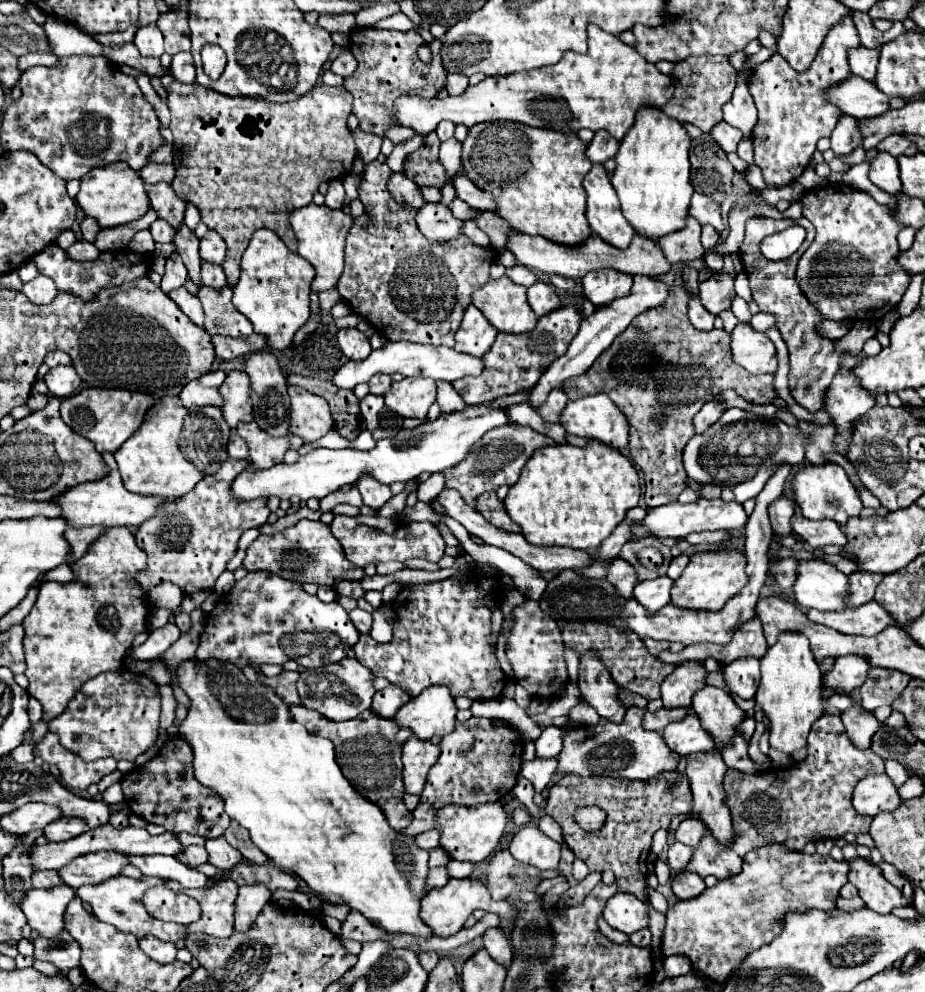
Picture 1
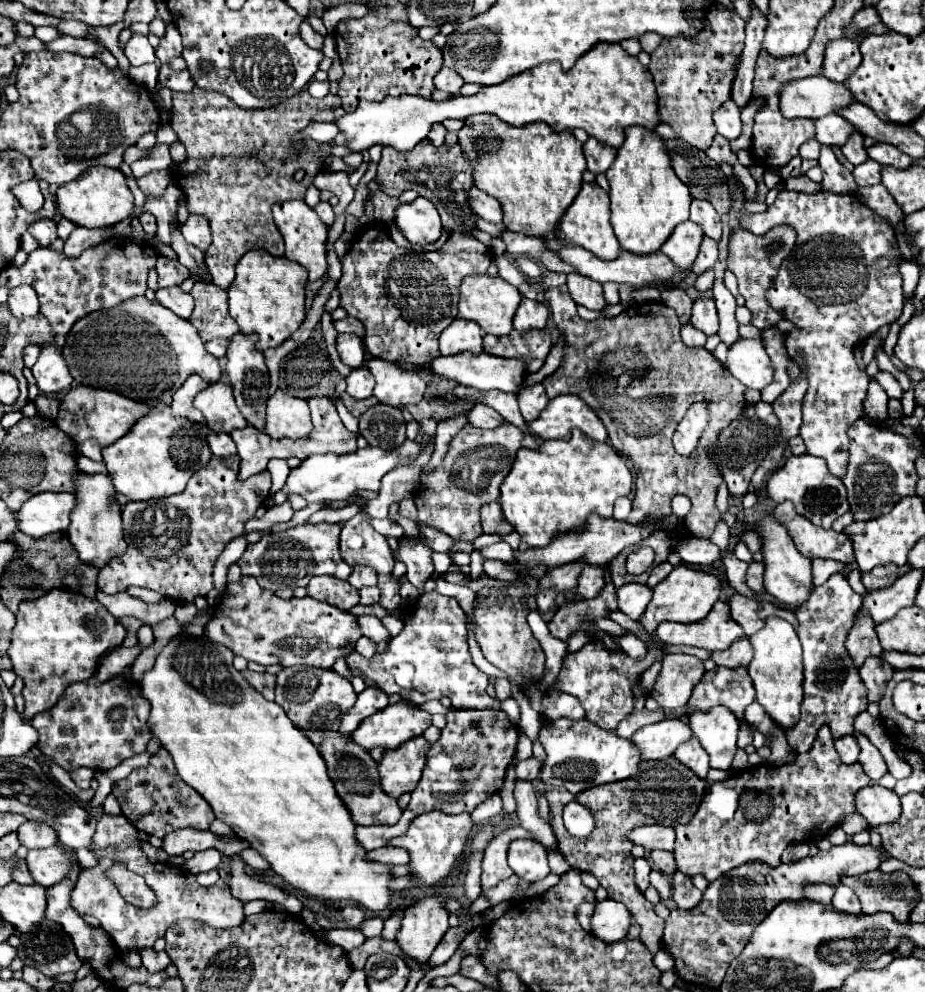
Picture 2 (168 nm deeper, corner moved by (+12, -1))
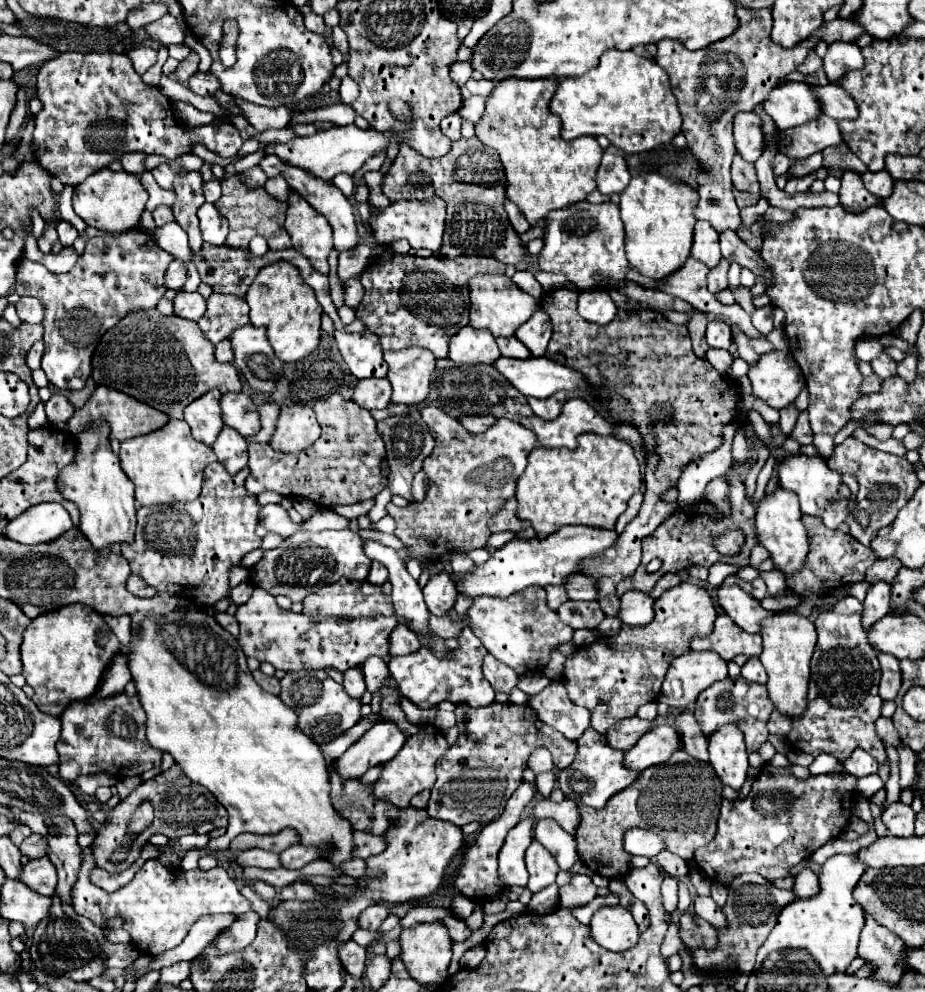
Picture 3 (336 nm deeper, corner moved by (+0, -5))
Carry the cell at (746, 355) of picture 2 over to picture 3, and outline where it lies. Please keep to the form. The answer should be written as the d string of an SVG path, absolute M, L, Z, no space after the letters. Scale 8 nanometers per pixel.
M771 352L761 356L761 360L749 368L753 394L769 404L775 410L787 408L801 388L805 386L803 372L799 372L799 364L791 360L791 352Z

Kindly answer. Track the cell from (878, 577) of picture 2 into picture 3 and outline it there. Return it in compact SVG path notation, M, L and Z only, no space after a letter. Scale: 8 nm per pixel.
M891 558L891 560L877 560L877 562L867 570L867 582L877 584L877 582L881 582L881 580L887 580L887 582L891 584L893 578L895 578L895 574L899 572L899 568L901 568L901 564L899 564L899 560L895 560L895 558Z

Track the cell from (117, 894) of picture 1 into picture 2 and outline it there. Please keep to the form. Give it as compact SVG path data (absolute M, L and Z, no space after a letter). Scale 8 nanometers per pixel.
M103 812L97 824L97 832L95 832L95 844L97 846L107 846L107 844L119 846L121 848L119 862L123 862L131 872L143 876L147 886L151 886L157 894L157 906L151 908L149 912L127 904L123 896L119 894L119 890L115 888L115 884L107 878L107 868L113 864L113 860L99 860L95 868L85 868L79 874L79 880L71 892L71 906L79 914L97 918L99 926L107 934L111 934L113 942L121 950L141 950L141 948L153 946L157 938L165 936L169 924L181 918L199 920L201 924L207 924L211 928L235 928L243 922L245 918L243 904L231 896L229 886L223 880L219 880L219 884L213 884L213 886L199 886L193 874L189 874L181 866L171 866L167 862L163 864L149 862L137 848L137 830L123 816L113 816L109 812Z

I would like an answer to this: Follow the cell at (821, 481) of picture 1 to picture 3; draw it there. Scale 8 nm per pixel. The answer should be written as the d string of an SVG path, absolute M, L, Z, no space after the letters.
M793 454L783 460L779 460L779 482L783 488L795 492L801 502L803 514L815 514L821 516L827 528L837 528L847 518L847 504L849 500L843 500L839 496L839 484L841 474L831 470L821 456L805 456L805 454Z

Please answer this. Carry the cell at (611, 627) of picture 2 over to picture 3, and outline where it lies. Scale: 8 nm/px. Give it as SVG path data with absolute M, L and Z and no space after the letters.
M565 602L559 610L557 610L561 622L569 624L571 628L589 628L595 630L601 620L605 618L599 604L593 602Z

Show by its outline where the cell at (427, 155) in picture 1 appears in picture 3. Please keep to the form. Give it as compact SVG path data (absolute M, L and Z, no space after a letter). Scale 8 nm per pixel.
M461 138L453 142L453 148L447 156L429 160L417 154L407 144L401 144L401 150L397 158L393 160L389 172L383 180L383 194L391 200L427 200L427 198L443 198L447 202L447 232L443 238L443 246L439 254L443 258L457 258L457 256L491 256L503 264L517 266L525 258L525 246L519 238L519 234L511 228L511 222L507 220L507 212L503 208L505 204L505 176L503 176L503 164L499 160L499 154L493 148L487 148L477 138Z

